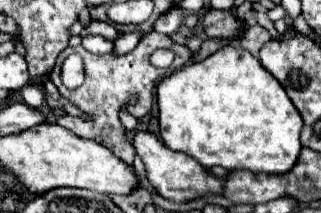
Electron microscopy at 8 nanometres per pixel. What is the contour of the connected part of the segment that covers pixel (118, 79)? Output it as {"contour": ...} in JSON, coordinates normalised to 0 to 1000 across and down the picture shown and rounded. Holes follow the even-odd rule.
{"contour":[[[474,150],[474,160],[455,160],[436,207],[393,263],[355,263],[355,254],[330,254],[330,263],[299,263],[274,235],[262,235],[255,216],[237,216],[237,225],[206,225],[199,244],[187,244],[181,282],[174,282],[174,310],[156,347],[156,376],[174,394],[174,413],[187,423],[187,441],[199,460],[212,460],[243,516],[255,516],[262,535],[274,535],[274,554],[237,554],[237,545],[199,545],[199,554],[181,554],[178,577],[193,601],[212,601],[218,620],[231,620],[237,638],[249,648],[274,648],[274,657],[299,657],[312,676],[324,676],[343,714],[355,714],[374,751],[386,751],[393,770],[411,779],[411,751],[417,751],[417,695],[411,676],[393,657],[386,638],[386,592],[374,582],[368,563],[368,516],[386,498],[386,488],[405,488],[405,535],[436,554],[436,545],[455,545],[474,507],[474,441],[480,441],[480,404],[498,366],[511,357],[530,357],[536,338],[561,329],[567,310],[579,310],[586,291],[598,282],[598,244],[592,225],[567,216],[567,207],[548,207],[530,188],[530,169],[517,160],[492,160],[492,150]],[[492,225],[523,225],[548,254],[536,310],[523,319],[486,319],[467,300],[467,263],[480,235]],[[218,254],[249,254],[255,282],[262,282],[262,310],[268,310],[268,366],[262,366],[262,394],[243,404],[237,423],[212,423],[193,376],[187,376],[187,319],[193,319],[193,291],[206,282],[206,263]]]}

